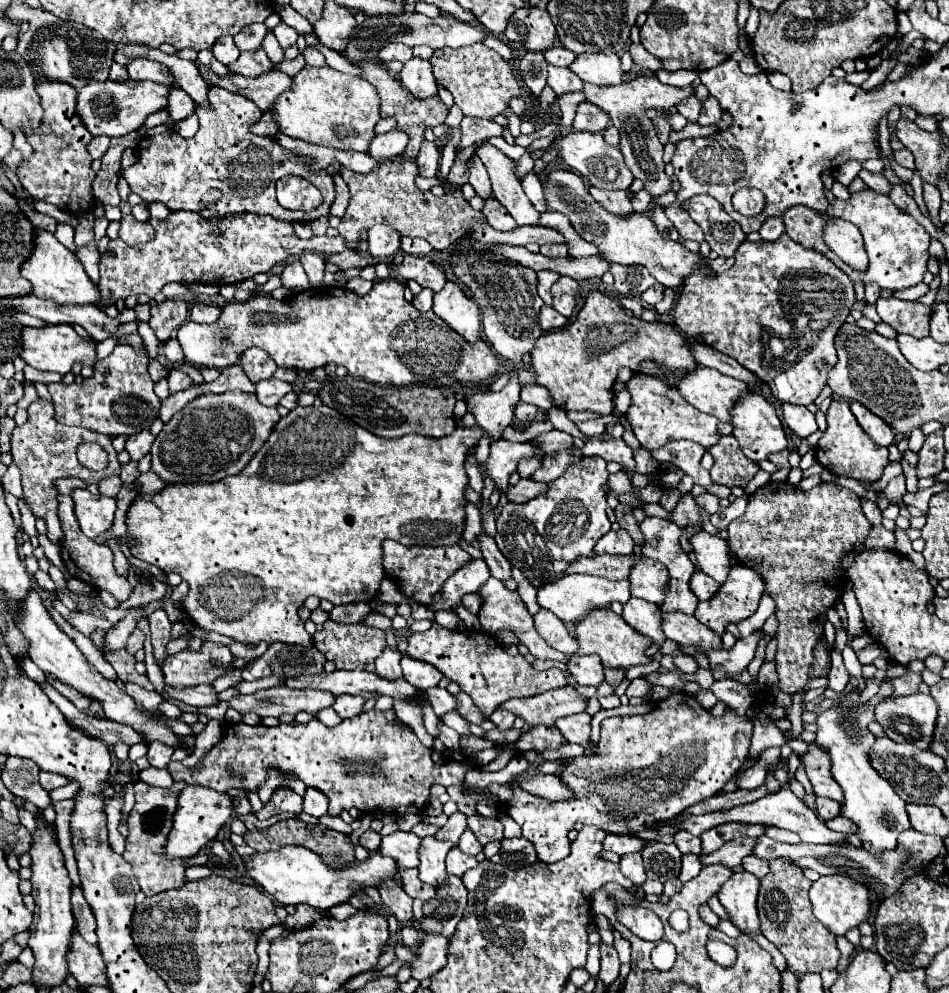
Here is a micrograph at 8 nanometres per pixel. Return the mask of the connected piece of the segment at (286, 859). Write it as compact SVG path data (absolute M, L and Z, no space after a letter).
M281 847L275 851L265 853L253 853L251 859L245 863L247 871L245 875L251 877L257 885L263 887L265 893L275 897L281 905L297 905L305 903L315 909L327 911L333 905L345 903L351 895L355 895L357 889L363 889L365 885L377 885L383 877L397 877L399 869L395 867L393 859L387 859L385 855L371 855L367 861L355 861L351 867L341 871L331 871L319 855L315 855L309 849L303 847Z

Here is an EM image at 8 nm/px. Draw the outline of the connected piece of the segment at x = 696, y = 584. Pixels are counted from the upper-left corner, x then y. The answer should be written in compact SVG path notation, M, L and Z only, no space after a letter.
M697 571L693 577L691 577L691 583L689 583L691 591L697 595L699 601L707 601L711 599L717 591L719 591L719 583L707 575L703 575L701 571Z

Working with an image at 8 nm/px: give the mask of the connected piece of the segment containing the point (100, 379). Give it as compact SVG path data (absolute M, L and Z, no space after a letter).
M117 345L115 351L103 361L95 363L95 373L81 383L51 383L49 393L55 405L55 417L63 425L85 427L97 433L107 435L135 435L141 429L147 429L157 417L161 401L153 393L153 379L149 377L147 365L149 355L137 351L131 345Z

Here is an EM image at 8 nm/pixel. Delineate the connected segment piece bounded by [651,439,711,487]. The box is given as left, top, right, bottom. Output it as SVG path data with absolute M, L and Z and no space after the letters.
M671 441L665 447L659 447L651 451L651 457L657 459L659 463L673 463L675 467L683 469L687 475L693 477L697 485L711 485L709 471L701 467L701 457L705 453L705 447L701 447L695 441Z

